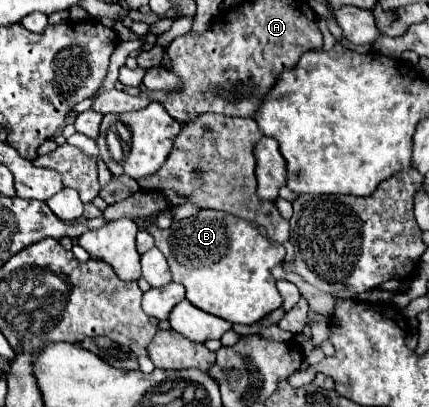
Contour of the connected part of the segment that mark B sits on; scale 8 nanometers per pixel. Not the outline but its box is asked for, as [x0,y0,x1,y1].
[135,210,285,324]

